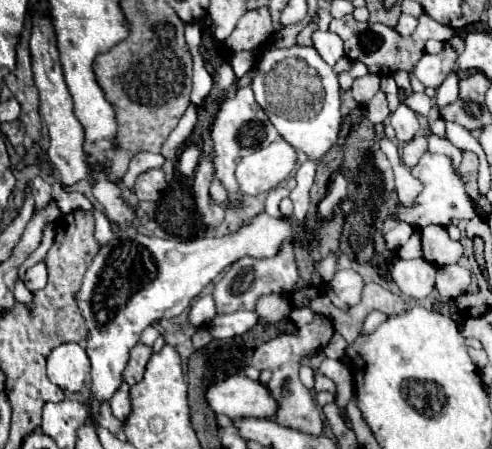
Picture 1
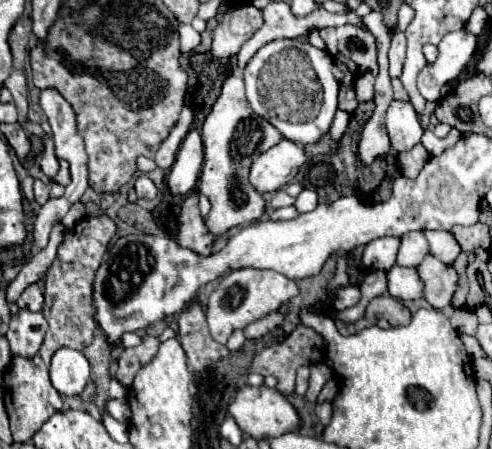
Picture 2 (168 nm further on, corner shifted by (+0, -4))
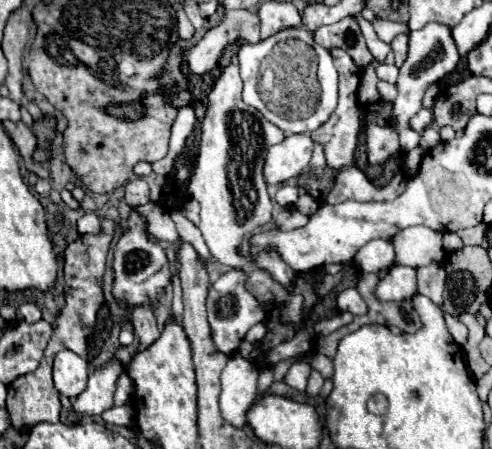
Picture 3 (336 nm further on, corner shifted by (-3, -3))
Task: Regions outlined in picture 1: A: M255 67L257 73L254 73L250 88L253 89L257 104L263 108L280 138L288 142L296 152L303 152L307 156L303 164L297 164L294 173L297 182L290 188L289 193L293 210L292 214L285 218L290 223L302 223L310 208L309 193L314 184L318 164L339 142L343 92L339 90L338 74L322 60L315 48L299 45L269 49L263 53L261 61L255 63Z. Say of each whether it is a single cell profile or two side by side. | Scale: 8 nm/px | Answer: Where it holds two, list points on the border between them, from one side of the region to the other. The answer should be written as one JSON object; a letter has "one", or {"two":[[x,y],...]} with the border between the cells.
{"A":"one"}

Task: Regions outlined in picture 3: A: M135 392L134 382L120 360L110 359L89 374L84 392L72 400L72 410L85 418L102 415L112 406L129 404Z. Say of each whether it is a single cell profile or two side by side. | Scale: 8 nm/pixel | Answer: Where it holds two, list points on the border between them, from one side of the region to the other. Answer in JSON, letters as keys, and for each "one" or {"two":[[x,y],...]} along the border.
{"A":{"two":[[124,369],[115,380],[113,393],[115,405]]}}

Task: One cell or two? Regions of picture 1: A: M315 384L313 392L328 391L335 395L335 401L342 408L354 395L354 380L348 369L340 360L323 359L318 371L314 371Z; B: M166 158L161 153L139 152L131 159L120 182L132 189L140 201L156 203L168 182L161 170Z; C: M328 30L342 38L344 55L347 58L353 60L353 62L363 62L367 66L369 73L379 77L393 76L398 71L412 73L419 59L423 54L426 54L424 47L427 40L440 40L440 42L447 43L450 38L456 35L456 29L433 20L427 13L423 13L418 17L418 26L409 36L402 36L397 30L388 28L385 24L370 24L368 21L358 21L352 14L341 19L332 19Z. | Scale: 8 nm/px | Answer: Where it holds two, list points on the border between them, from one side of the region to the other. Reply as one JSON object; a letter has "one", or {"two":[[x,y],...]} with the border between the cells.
{"A":{"two":[[318,371],[319,374],[328,377],[334,383],[336,395]]},"B":{"two":[[160,168],[154,167],[143,171],[135,179],[132,188]]},"C":"one"}

